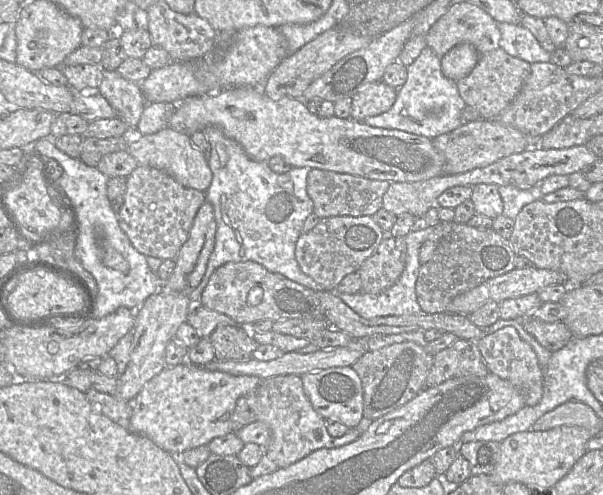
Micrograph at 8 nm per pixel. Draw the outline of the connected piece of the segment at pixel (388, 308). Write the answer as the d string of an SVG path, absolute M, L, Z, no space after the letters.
M427 227L419 231L410 231L404 238L407 246L407 258L405 269L398 281L389 289L378 294L368 294L358 292L355 294L339 293L337 290L332 291L338 296L348 307L365 319L372 319L384 316L401 316L411 315L422 312L416 296L416 281L419 269L422 265L419 259L419 251L421 245L429 239L433 233L434 227Z

